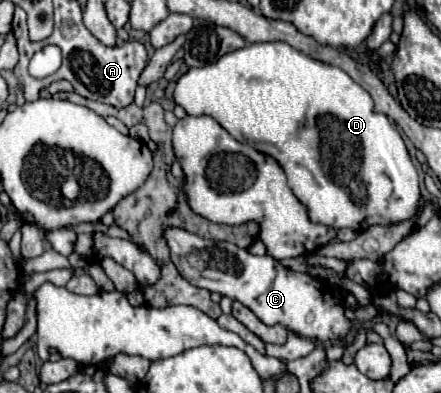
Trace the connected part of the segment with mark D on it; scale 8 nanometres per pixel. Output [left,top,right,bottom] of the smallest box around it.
[174,42,420,232]

